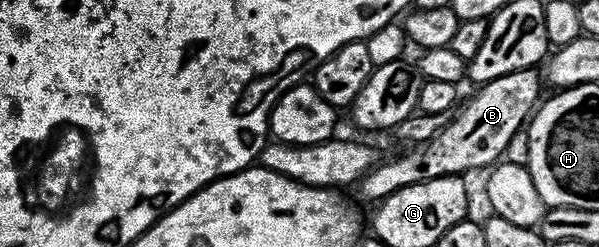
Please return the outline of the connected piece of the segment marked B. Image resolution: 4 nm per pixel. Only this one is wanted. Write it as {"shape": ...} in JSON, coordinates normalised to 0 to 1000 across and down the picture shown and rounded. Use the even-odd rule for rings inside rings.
{"shape":[[[895,271],[870,275],[865,291],[840,300],[840,316],[826,316],[801,344],[795,360],[796,377],[776,425],[768,425],[770,457],[763,453],[720,563],[701,595],[684,595],[666,640],[646,660],[641,652],[616,688],[598,733],[598,785],[609,810],[633,818],[679,749],[723,729],[726,717],[768,709],[780,684],[828,668],[841,636],[836,628],[848,607],[870,498],[886,470],[905,401],[903,324],[896,312],[896,287]]]}

